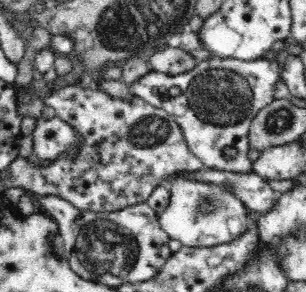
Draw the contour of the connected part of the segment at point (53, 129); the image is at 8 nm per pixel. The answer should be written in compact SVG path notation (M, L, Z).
M60 117L52 121L38 119L38 125L34 129L34 153L44 161L44 163L56 163L60 161L62 155L76 159L80 151L84 149L84 139L78 135L78 131L62 121Z

